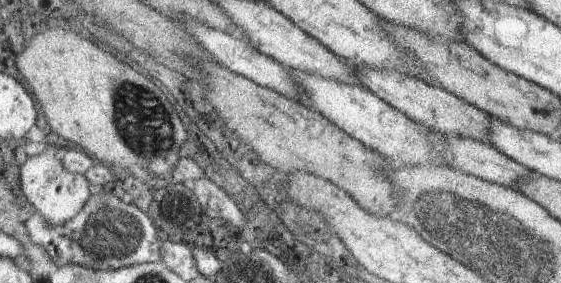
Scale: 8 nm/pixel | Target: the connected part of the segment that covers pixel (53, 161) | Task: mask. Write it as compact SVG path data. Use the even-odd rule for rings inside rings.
M47 145L46 151L41 155L27 157L19 170L18 190L28 198L32 212L42 215L50 226L62 226L74 220L74 217L82 212L84 205L92 198L87 177L68 171L64 163L56 159L57 150L56 147Z

